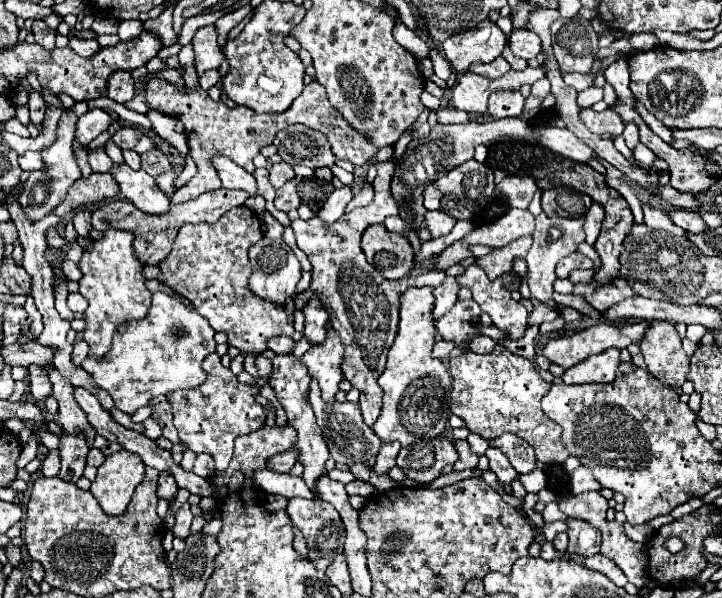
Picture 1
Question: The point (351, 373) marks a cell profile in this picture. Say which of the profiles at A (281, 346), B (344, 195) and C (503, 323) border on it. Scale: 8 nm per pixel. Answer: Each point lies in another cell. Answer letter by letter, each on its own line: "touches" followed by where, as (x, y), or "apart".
A: apart
B: touches (327, 222)
C: apart

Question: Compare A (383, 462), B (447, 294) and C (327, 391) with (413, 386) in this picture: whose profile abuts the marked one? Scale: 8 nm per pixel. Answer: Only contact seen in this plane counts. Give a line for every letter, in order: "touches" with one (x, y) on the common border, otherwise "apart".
A: touches (393, 441)
B: touches (433, 305)
C: apart

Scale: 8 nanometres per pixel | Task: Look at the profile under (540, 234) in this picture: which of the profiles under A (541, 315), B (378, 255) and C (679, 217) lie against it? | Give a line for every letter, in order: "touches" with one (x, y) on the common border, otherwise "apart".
A: touches (543, 303)
B: apart
C: apart

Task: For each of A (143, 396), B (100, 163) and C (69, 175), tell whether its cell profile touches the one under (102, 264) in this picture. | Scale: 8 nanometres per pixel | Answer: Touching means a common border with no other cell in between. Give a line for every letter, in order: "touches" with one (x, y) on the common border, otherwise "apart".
A: touches (116, 330)
B: apart
C: apart

